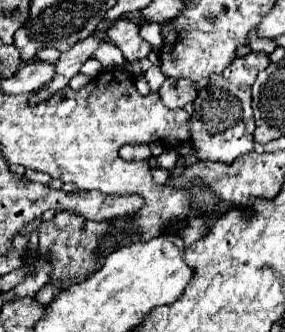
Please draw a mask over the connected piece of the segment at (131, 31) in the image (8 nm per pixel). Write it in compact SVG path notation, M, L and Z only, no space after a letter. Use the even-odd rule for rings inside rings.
M118 19L106 29L108 39L122 51L126 61L140 61L150 53L150 45L140 37L140 25L128 19Z

